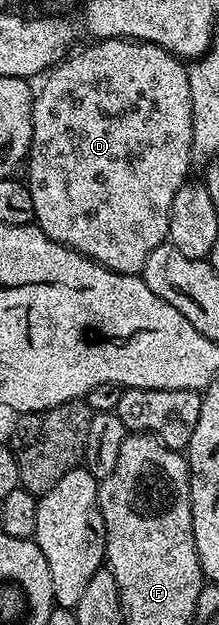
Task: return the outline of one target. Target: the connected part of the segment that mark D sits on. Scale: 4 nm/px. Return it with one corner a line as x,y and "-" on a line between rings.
100,40
91,45
91,48
86,48
83,52
75,51
61,64
51,68
45,79
41,81
42,89
37,89
34,97
32,142
28,157
28,168
30,164
28,183
32,190
34,219
37,227
41,228
48,238
74,248
89,260
95,260
112,272
123,272
133,276
141,273
144,262
148,262
148,254
152,254
156,246
167,243
170,234
172,198
176,198
176,190
180,190
182,183
191,175
190,156
192,157
194,152
194,127
192,126
194,115
190,74
187,65
179,57
143,40

